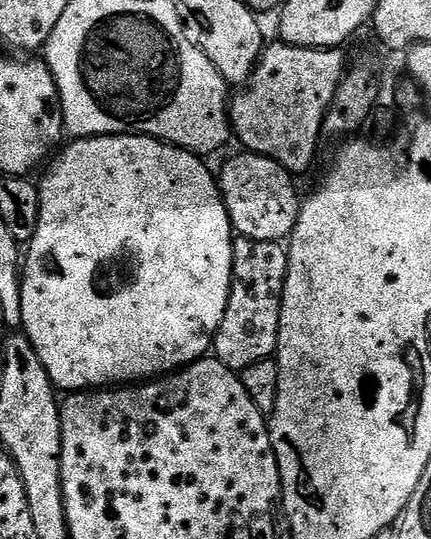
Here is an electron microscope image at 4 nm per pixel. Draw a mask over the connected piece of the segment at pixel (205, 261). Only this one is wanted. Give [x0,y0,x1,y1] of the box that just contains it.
[22,136,234,394]

